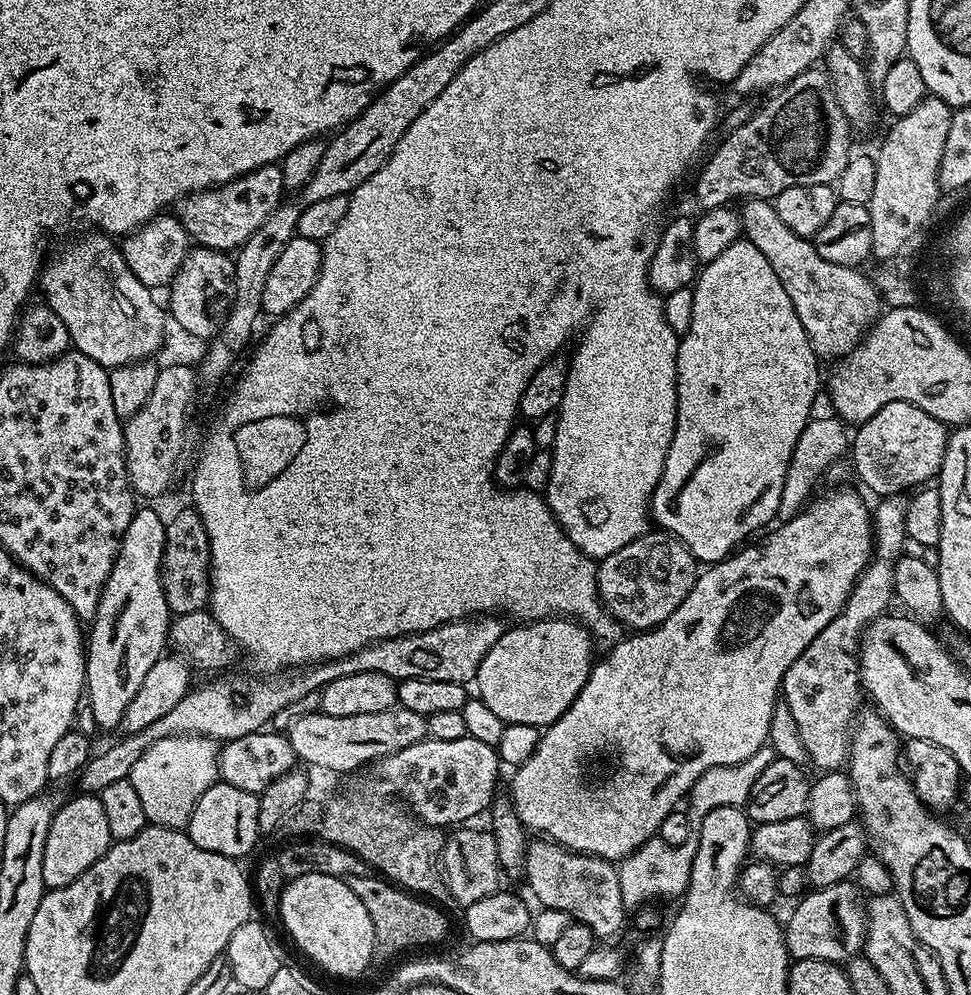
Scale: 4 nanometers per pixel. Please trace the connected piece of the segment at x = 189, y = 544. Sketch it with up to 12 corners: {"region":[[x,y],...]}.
{"region":[[195,507],[167,517],[160,563],[173,617],[210,604],[210,542]]}

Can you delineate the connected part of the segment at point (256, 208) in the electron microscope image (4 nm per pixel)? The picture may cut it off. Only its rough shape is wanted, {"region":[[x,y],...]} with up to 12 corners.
{"region":[[279,163],[191,192],[189,241],[235,253],[286,196]]}

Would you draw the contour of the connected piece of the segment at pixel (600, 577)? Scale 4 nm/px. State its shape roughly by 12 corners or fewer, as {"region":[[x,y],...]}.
{"region":[[649,530],[599,561],[605,612],[628,630],[664,624],[698,562]]}

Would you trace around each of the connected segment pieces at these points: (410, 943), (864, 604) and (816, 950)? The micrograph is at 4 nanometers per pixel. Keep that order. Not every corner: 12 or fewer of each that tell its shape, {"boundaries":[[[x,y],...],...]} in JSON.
{"boundaries":[[[373,874],[344,881],[374,922],[376,946],[436,944],[435,903]],[[909,497],[872,512],[874,556],[794,658],[782,699],[820,770],[848,759],[860,637],[889,611]],[[855,883],[817,888],[783,925],[788,955],[843,965],[864,951]]]}

